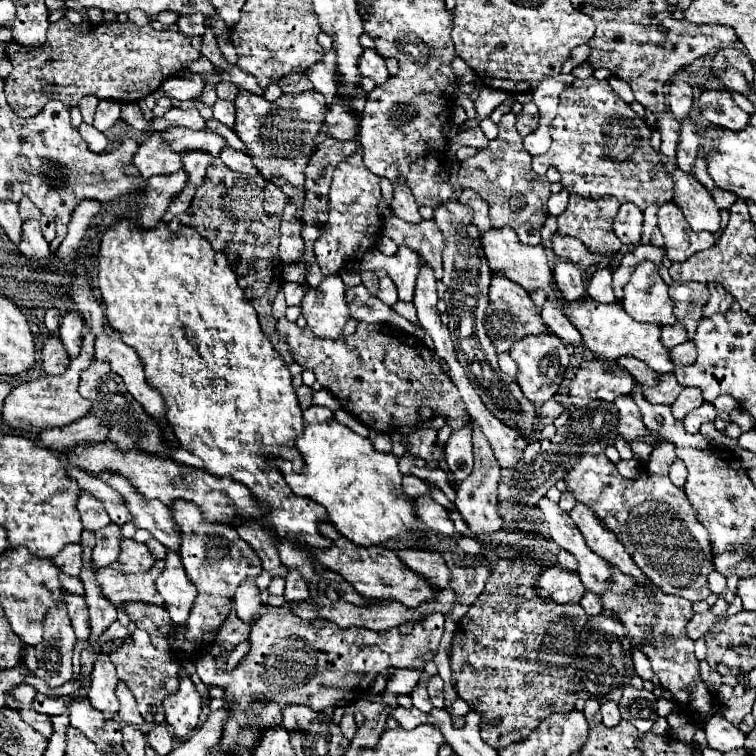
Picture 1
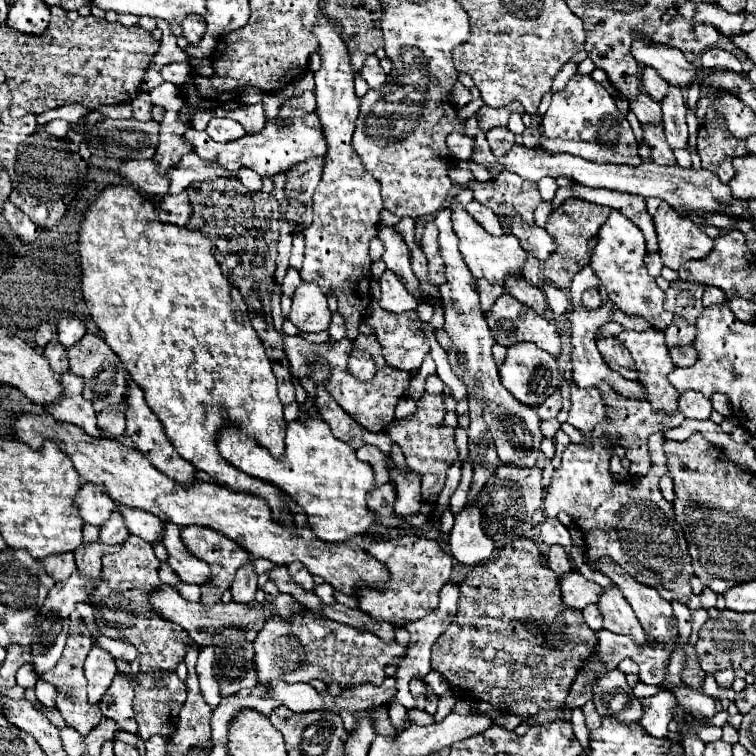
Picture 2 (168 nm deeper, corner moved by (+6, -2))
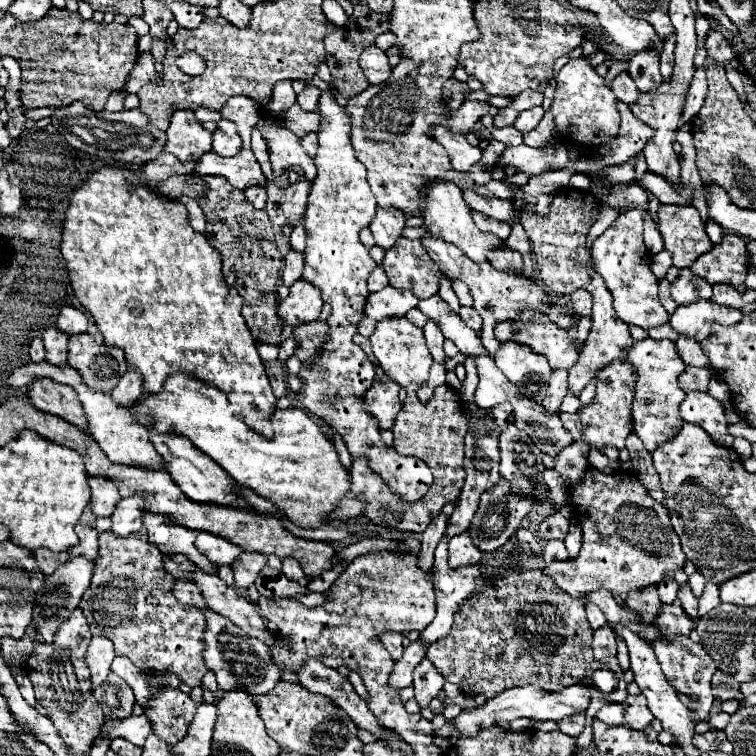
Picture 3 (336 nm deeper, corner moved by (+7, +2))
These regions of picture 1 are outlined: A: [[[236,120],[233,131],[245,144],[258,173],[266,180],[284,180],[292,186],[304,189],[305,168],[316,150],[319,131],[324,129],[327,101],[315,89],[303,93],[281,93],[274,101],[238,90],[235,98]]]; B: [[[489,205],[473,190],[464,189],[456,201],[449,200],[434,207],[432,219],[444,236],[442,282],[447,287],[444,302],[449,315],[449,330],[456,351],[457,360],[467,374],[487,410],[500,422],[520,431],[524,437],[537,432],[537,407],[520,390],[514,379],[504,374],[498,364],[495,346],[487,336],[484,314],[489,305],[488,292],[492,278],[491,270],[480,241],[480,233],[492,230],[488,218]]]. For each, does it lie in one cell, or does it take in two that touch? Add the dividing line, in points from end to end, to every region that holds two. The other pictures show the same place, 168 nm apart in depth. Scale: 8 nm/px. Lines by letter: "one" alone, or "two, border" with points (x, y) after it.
A: one
B: two, border (457, 199), (471, 210), (472, 222), (479, 233)

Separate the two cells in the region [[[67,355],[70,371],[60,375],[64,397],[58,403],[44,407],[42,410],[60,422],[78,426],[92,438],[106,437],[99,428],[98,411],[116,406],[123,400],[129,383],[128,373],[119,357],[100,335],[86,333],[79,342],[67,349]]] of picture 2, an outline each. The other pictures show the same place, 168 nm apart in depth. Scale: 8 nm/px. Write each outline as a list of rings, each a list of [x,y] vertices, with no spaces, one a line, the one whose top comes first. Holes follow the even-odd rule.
[[[86,333],[79,342],[67,349],[67,355],[71,373],[84,380],[83,396],[93,403],[96,411],[116,406],[123,400],[129,383],[128,373],[103,337]]]
[[[67,371],[60,375],[60,382],[64,397],[58,403],[42,408],[43,412],[60,422],[78,426],[92,438],[106,437],[99,428],[98,411],[95,410],[93,403],[83,396],[84,380]]]

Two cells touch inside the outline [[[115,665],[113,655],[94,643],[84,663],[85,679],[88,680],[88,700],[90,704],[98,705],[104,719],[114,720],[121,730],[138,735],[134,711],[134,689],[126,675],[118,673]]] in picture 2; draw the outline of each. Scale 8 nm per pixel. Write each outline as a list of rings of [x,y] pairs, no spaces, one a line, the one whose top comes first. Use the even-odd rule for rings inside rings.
[[[93,644],[84,663],[85,679],[88,680],[87,694],[90,704],[99,704],[101,697],[109,688],[118,673],[115,658],[97,644]]]
[[[117,673],[98,704],[104,719],[111,719],[121,730],[138,735],[135,721],[134,689],[126,675]]]

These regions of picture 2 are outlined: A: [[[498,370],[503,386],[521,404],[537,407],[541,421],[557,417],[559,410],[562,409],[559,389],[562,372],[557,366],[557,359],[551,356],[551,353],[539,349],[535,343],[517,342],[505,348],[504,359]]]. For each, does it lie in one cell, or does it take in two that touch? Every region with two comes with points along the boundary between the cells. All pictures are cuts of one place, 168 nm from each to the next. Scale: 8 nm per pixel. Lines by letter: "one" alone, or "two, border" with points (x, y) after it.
A: two, border (558, 387), (547, 397), (536, 406)

